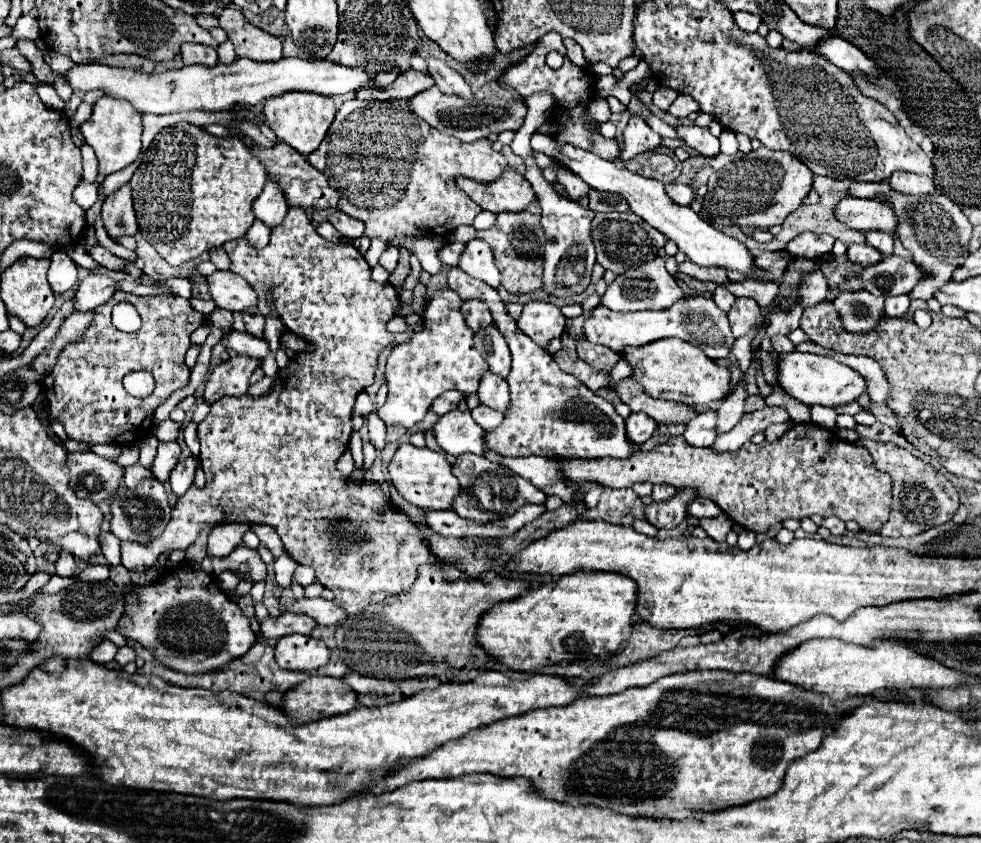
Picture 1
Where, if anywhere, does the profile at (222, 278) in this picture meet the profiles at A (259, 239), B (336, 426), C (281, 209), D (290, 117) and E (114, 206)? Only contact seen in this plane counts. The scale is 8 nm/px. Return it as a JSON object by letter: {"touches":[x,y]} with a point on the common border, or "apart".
{"A":"apart","B":{"touches":[248,283]},"C":"apart","D":"apart","E":"apart"}

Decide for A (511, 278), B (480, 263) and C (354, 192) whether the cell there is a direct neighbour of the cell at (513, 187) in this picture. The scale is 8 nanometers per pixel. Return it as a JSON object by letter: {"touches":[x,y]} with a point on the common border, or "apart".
{"A":{"touches":[517,212]},"B":"apart","C":{"touches":[476,182]}}

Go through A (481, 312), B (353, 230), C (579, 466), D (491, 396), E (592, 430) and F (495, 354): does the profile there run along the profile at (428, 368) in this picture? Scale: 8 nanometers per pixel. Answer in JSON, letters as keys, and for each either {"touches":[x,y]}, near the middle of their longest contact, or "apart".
{"A":{"touches":[464,318]},"B":"apart","C":"apart","D":{"touches":[480,380]},"E":{"touches":[457,293]},"F":{"touches":[479,352]}}

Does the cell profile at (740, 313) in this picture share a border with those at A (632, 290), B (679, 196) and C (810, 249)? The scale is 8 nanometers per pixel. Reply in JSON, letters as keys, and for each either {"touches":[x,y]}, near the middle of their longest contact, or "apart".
{"A":"apart","B":"apart","C":"apart"}

